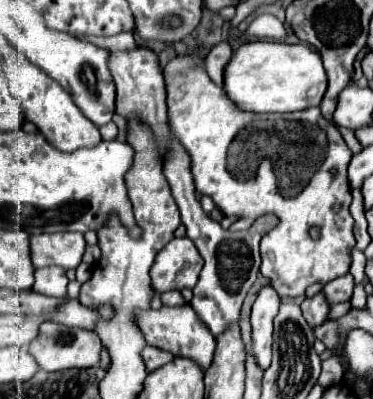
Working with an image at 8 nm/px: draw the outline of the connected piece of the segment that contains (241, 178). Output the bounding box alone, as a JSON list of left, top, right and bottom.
[164,57,354,295]

